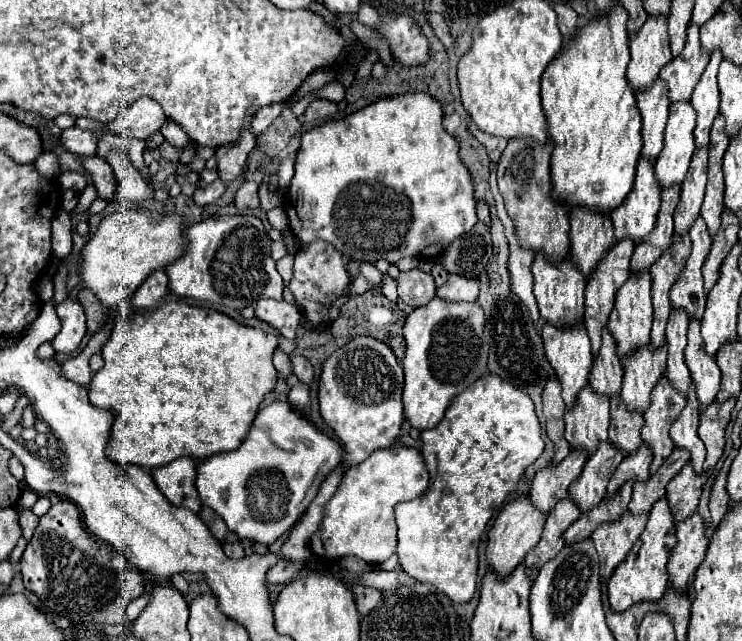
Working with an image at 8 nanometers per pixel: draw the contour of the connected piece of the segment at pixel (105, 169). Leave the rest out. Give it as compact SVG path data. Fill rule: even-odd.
M82 155L78 159L80 159L80 165L84 167L84 171L94 181L98 195L106 201L114 201L114 189L118 189L118 179L114 177L112 165L98 155Z

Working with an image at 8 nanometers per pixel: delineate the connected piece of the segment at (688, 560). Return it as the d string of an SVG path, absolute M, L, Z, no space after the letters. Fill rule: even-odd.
M694 513L694 517L682 521L682 525L678 525L676 529L676 537L678 543L672 549L668 561L668 575L672 587L678 589L678 593L686 593L708 549L708 539L700 515Z

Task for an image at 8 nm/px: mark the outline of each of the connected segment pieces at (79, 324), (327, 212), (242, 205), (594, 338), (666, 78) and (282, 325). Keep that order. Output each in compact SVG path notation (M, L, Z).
M62 301L56 307L56 315L60 319L60 331L52 339L52 347L58 353L72 353L78 349L84 333L86 333L86 317L84 309L78 301Z
M404 93L404 95L394 95L394 97L388 97L388 99L380 99L372 105L356 111L354 115L348 115L342 121L326 123L326 125L320 125L316 129L304 133L300 149L298 149L298 157L296 157L296 173L294 173L292 185L288 189L290 211L294 211L294 213L288 213L288 219L290 219L290 227L292 227L294 235L300 239L300 243L308 245L308 243L314 243L314 241L322 239L322 241L334 245L338 251L342 251L352 261L376 263L378 259L386 259L390 263L398 263L404 257L434 259L434 257L440 255L440 251L446 251L446 247L454 239L468 233L476 225L474 187L472 187L470 173L466 171L466 167L462 165L462 161L458 157L458 143L452 135L446 133L446 129L442 125L442 119L444 119L442 105L434 97L430 97L426 93Z
M246 181L234 195L234 205L240 213L258 209L258 185L254 181Z
M618 241L610 249L610 253L604 257L604 261L600 263L600 267L592 273L592 277L590 277L588 285L586 285L586 315L584 315L584 327L586 327L586 333L590 337L592 355L594 357L598 357L598 351L600 351L600 345L602 345L602 329L608 323L610 311L614 309L616 291L630 277L630 257L632 257L632 251L634 251L634 243L630 243L630 241Z
M694 25L688 27L686 47L682 51L682 57L672 59L666 69L662 69L660 79L668 87L668 99L670 103L684 103L690 101L690 95L694 87L698 85L710 57L702 57L702 49L698 45L698 29Z
M262 297L256 303L256 317L270 323L272 327L276 327L286 339L294 339L302 313L300 313L298 305L294 305L294 303L288 303L284 299L276 301L276 299Z

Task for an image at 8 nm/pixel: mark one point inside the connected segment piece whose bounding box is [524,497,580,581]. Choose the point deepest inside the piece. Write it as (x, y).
(562, 516)

